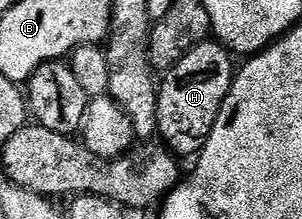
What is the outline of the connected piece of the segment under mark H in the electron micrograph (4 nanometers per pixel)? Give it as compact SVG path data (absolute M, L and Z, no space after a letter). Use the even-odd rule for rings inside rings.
M208 39L196 45L176 65L166 70L158 86L157 103L158 136L172 154L180 158L191 157L203 152L203 144L209 139L217 123L217 115L229 95L235 81L237 61L230 49L218 40ZM180 153L180 154L179 154ZM183 156L183 157L182 157Z

